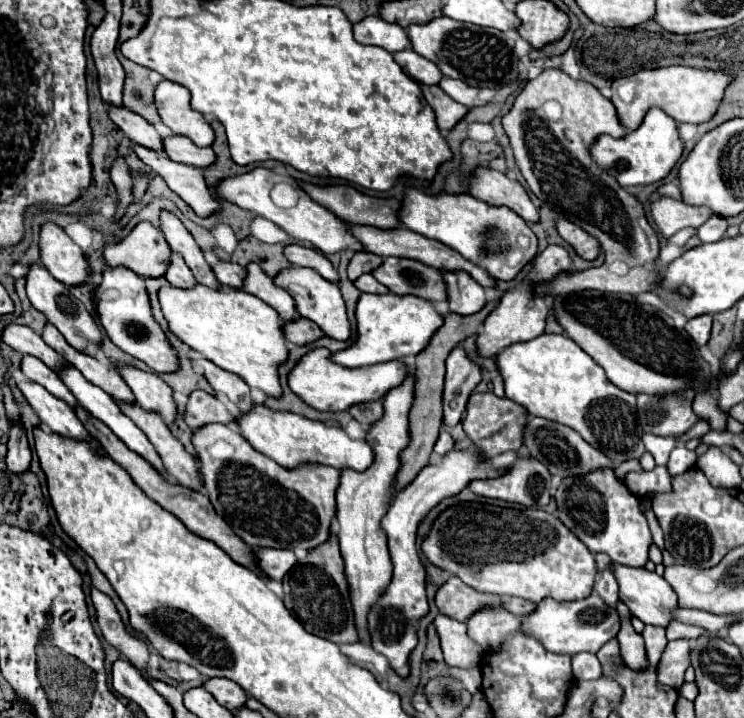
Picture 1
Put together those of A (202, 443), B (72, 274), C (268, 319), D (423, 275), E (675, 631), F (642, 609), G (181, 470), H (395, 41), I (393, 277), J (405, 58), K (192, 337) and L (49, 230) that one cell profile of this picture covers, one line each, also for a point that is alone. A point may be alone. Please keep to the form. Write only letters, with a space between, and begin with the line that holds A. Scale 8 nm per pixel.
A
B L
C K
D I
E
F
G
H
J

